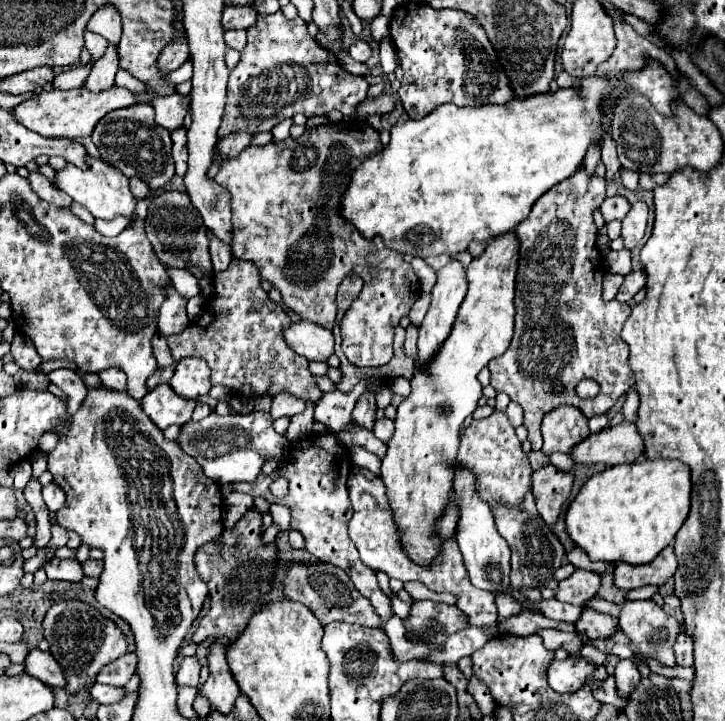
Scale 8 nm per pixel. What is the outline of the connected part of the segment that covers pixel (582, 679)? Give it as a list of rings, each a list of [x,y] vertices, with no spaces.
[[[586,659],[552,661],[548,667],[548,683],[556,693],[574,693],[590,679],[594,669]]]

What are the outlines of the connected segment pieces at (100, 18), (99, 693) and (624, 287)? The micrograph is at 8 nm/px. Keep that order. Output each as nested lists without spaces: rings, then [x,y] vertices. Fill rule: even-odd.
[[[100,7],[100,11],[96,11],[96,15],[92,15],[88,21],[86,29],[102,35],[108,43],[118,45],[122,35],[122,19],[116,15],[116,11],[112,11],[112,7]]]
[[[96,683],[90,689],[90,695],[98,701],[98,703],[118,703],[126,697],[126,689],[124,687],[110,687],[110,685],[100,685]]]
[[[642,269],[638,271],[632,271],[624,277],[624,283],[620,285],[618,293],[616,293],[616,301],[620,303],[628,303],[640,289],[644,289],[646,285],[646,273]]]

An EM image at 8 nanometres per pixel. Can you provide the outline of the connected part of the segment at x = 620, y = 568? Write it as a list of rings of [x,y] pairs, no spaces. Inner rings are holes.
[[[670,545],[652,563],[646,563],[646,565],[618,563],[614,569],[614,585],[624,591],[630,591],[642,585],[662,585],[668,579],[672,579],[676,567],[678,567],[676,555],[672,553],[672,545]]]

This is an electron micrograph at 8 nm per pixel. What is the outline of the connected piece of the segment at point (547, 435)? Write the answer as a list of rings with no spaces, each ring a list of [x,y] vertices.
[[[560,405],[556,411],[550,411],[544,415],[542,421],[542,435],[544,435],[544,455],[552,455],[556,451],[560,453],[572,453],[572,449],[590,435],[588,421],[576,407]]]

